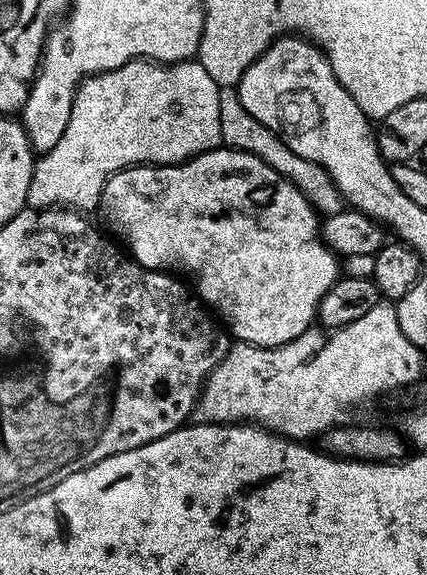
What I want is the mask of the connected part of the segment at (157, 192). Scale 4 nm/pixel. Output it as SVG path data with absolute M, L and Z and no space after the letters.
M218 148L188 158L180 165L129 166L125 170L115 172L107 180L101 193L99 214L105 217L104 225L108 233L120 239L124 249L143 268L172 272L177 276L190 274L193 277L192 285L195 287L197 297L224 323L230 335L241 344L275 347L295 340L304 330L314 325L317 306L323 300L323 296L327 296L327 292L336 284L339 277L338 255L325 245L325 240L321 237L319 214L312 203L305 198L303 192L294 183L289 182L275 168L245 150Z

